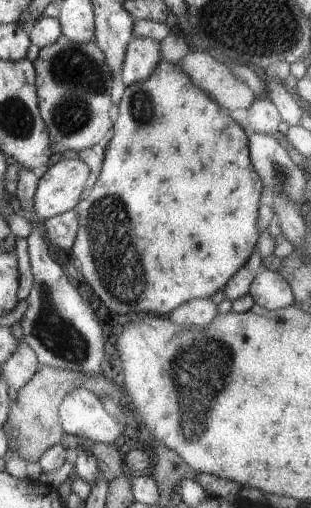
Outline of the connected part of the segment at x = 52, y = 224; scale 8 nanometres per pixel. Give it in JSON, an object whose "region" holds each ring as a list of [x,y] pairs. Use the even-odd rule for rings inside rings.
{"region":[[[70,209],[62,214],[44,220],[46,236],[48,240],[56,245],[64,255],[70,252],[76,238],[79,222],[76,209]]]}

